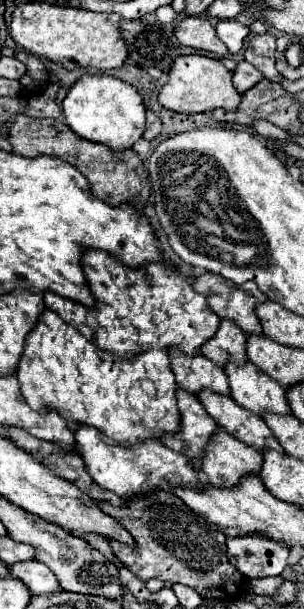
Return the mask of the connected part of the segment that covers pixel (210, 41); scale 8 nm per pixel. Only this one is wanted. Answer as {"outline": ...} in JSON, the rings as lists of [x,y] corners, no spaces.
{"outline":[[[181,16],[175,22],[175,36],[187,48],[213,52],[219,58],[225,58],[229,54],[225,44],[217,38],[215,28],[203,16],[185,16],[185,18]]]}

